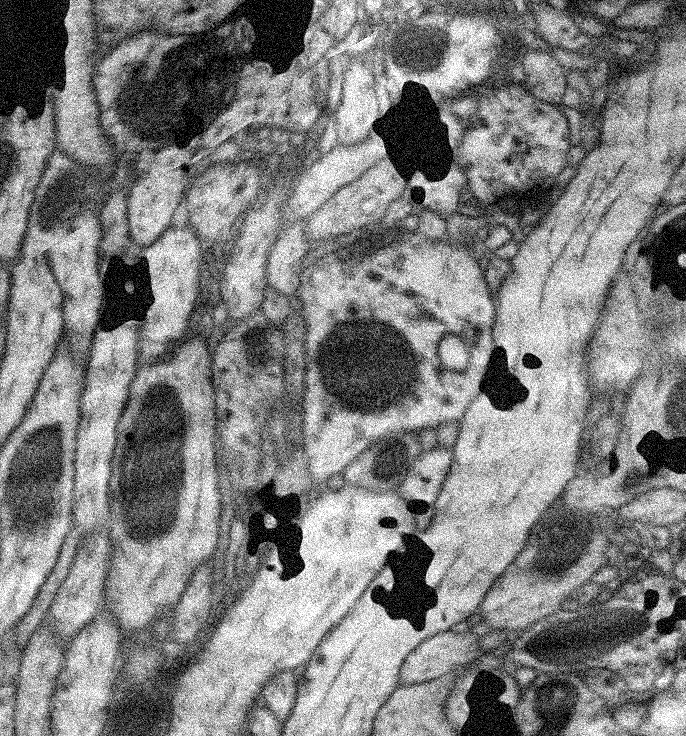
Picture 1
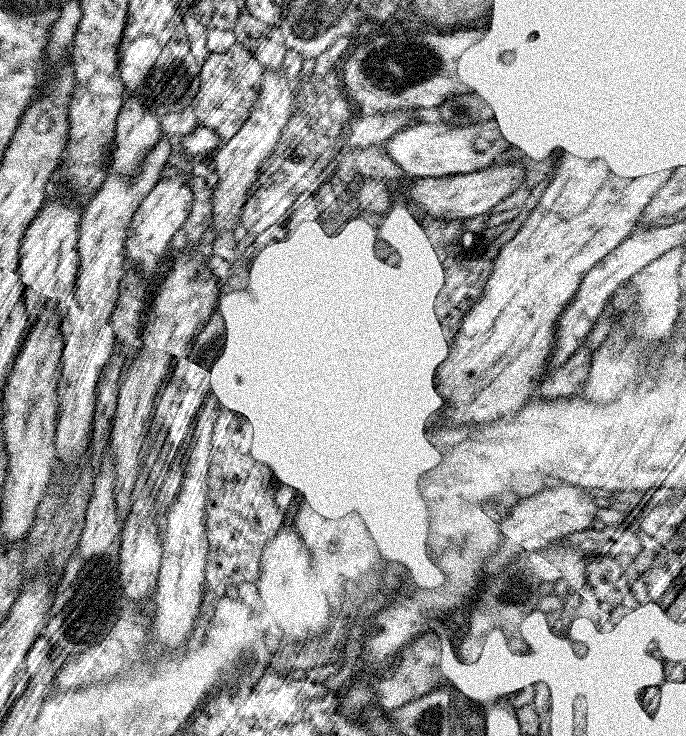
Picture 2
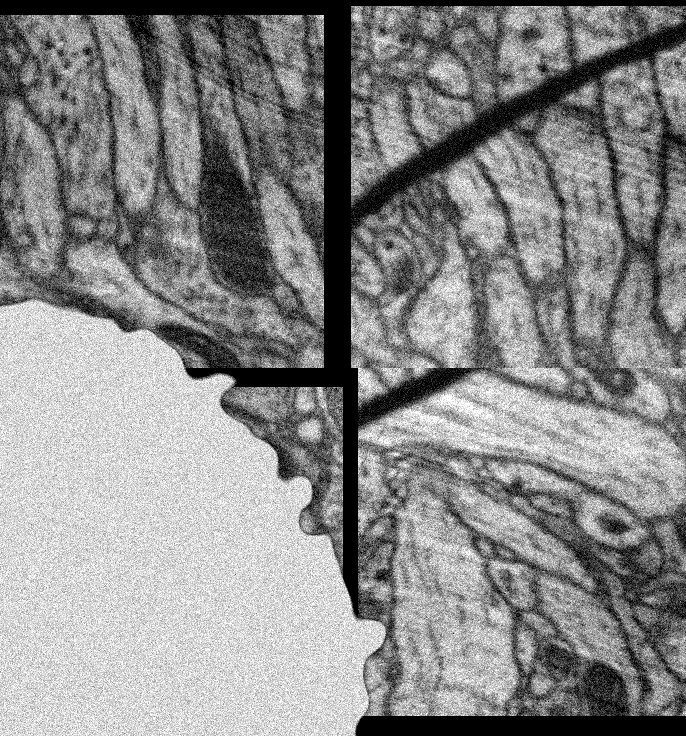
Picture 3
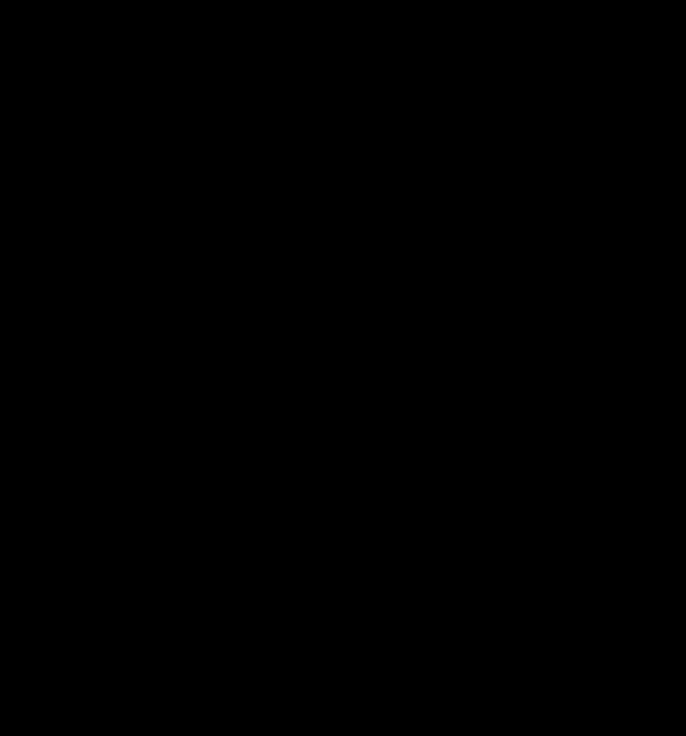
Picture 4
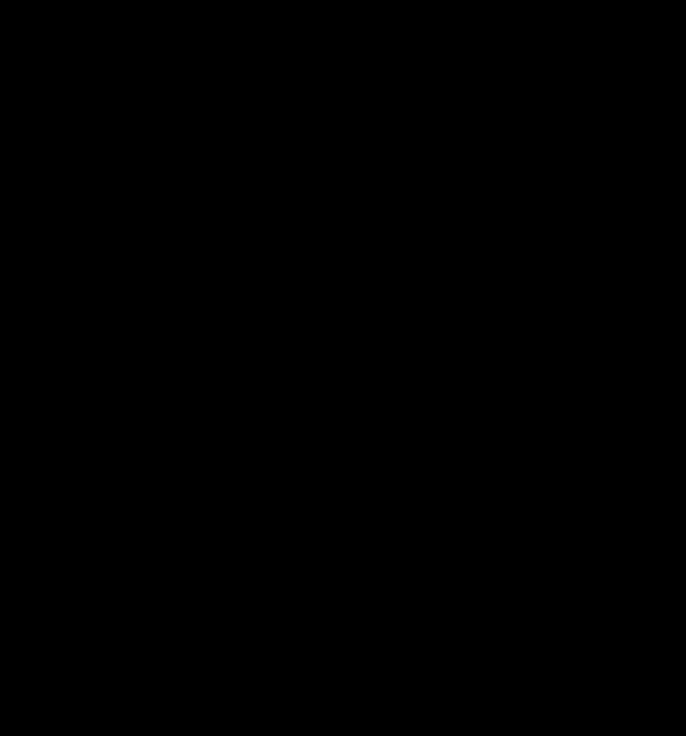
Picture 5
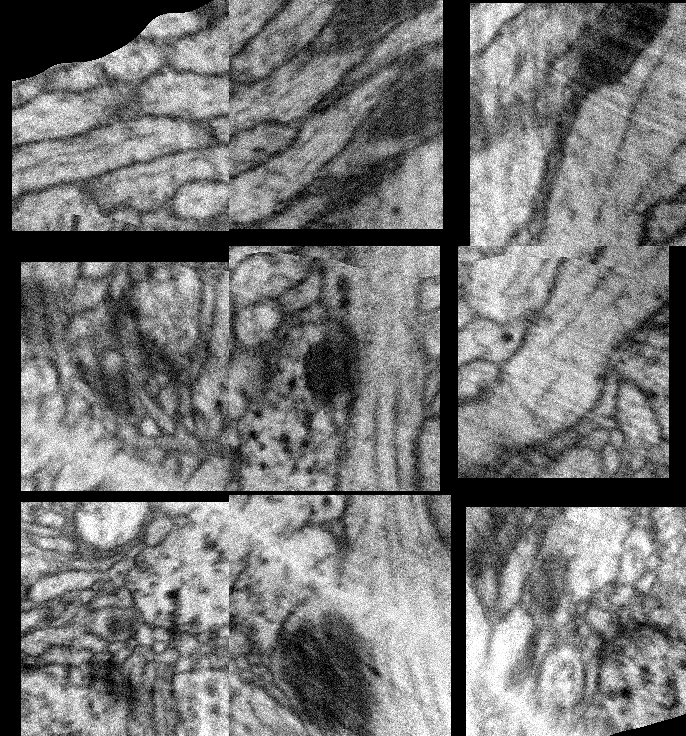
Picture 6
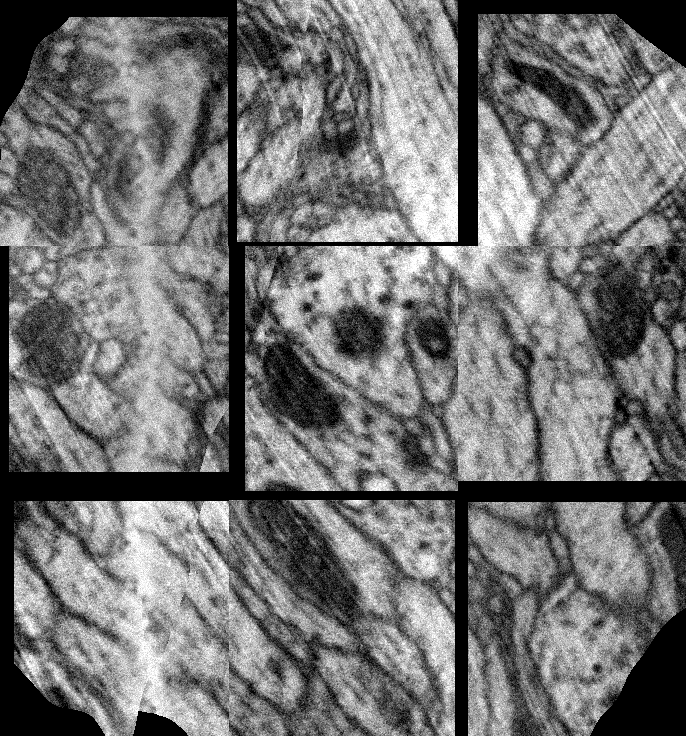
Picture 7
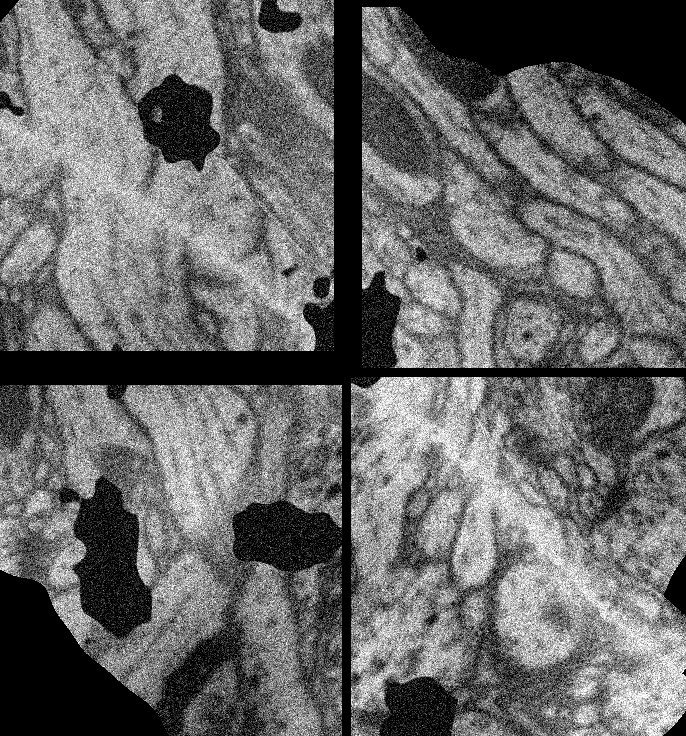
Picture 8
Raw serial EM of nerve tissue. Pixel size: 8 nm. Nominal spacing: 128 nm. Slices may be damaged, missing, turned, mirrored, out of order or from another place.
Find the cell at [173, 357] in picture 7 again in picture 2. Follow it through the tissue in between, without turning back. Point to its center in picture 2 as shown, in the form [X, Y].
[236, 162]

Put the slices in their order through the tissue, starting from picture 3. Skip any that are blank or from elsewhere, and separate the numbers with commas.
3, 2, 7, 1, 8, 6

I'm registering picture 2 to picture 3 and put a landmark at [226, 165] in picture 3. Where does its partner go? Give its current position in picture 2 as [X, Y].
[103, 530]

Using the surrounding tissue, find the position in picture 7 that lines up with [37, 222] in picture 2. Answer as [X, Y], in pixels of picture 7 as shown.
[91, 543]

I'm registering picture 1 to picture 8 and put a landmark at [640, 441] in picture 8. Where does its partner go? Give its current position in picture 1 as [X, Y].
[179, 42]

